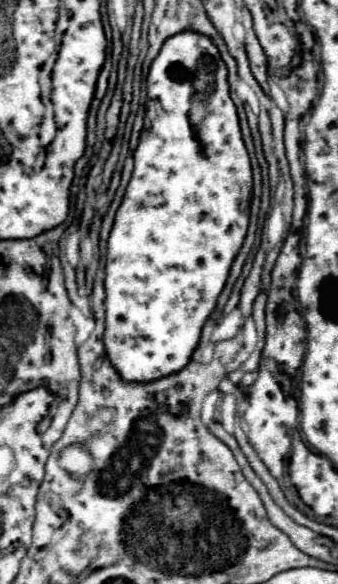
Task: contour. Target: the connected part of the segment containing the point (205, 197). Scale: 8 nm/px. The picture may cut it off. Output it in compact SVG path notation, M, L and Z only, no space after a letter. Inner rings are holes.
M179 33L175 37L169 37L163 43L163 49L151 63L149 75L147 75L147 99L155 107L155 121L151 123L151 129L145 131L141 137L133 159L135 159L135 169L133 177L127 185L125 197L121 207L117 209L115 223L107 241L107 265L105 265L105 309L107 309L107 319L105 319L105 347L107 355L111 359L111 365L119 371L119 375L125 381L155 381L161 377L167 377L179 369L183 369L193 353L193 349L199 343L201 327L207 321L209 313L213 311L219 293L225 287L231 263L235 255L239 253L247 225L249 225L249 201L251 201L251 187L253 187L253 177L251 177L251 163L249 163L249 153L243 145L241 139L241 129L239 129L239 119L235 105L229 97L229 83L227 83L227 67L219 57L217 47L211 43L209 37L199 37L199 33Z

